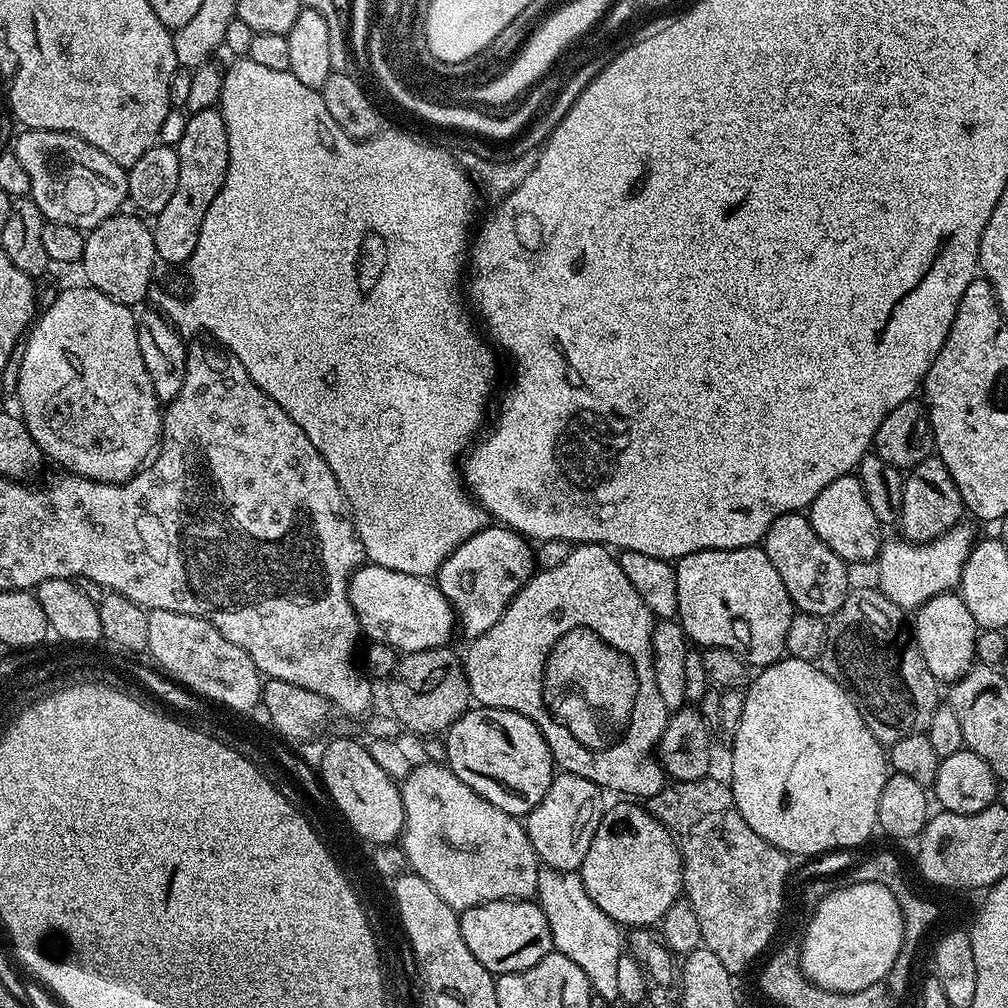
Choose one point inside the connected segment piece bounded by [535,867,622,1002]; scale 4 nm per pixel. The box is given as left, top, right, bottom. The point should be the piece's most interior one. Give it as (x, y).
(580, 931)

